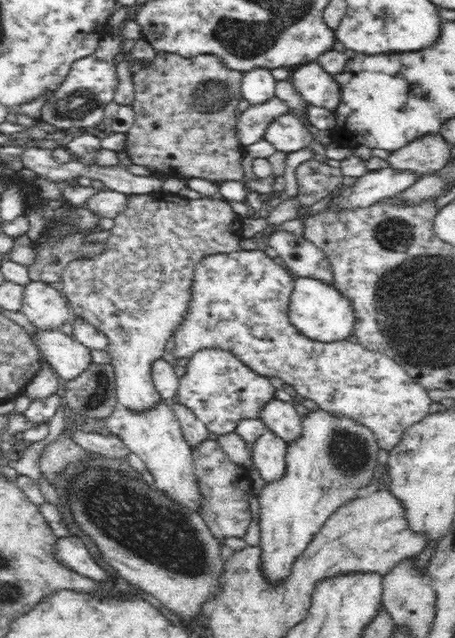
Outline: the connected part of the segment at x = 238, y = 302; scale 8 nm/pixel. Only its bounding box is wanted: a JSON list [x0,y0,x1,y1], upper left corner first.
[174,246,431,450]

